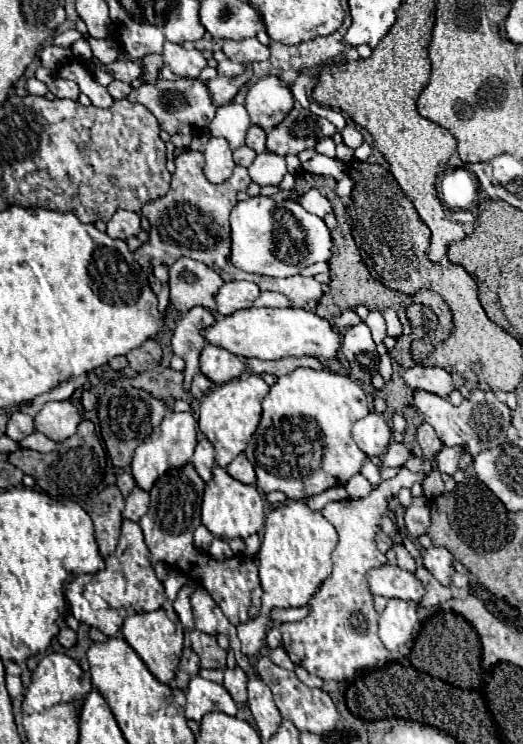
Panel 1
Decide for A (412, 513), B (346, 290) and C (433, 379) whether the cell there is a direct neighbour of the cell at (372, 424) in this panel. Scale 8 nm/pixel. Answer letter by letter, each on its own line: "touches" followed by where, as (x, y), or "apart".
A: apart
B: apart
C: apart

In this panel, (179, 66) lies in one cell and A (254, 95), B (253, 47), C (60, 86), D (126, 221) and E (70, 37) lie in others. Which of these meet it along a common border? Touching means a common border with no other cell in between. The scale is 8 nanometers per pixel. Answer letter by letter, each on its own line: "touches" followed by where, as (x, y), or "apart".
A: apart
B: apart
C: apart
D: apart
E: apart

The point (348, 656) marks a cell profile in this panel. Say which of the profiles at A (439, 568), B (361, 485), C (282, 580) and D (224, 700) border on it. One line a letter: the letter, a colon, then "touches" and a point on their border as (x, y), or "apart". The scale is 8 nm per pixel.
A: apart
B: touches (362, 497)
C: touches (331, 554)
D: apart

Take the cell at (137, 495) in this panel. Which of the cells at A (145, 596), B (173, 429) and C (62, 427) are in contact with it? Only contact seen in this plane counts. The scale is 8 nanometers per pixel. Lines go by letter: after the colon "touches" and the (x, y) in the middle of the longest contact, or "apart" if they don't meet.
A: touches (131, 520)
B: touches (142, 488)
C: apart

